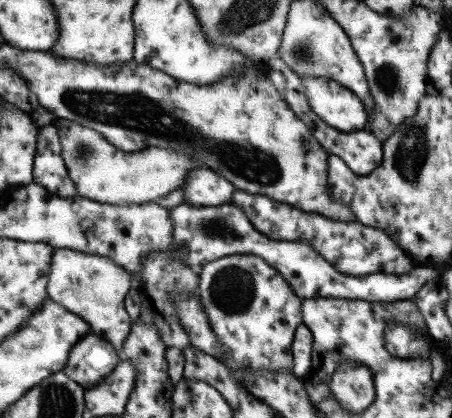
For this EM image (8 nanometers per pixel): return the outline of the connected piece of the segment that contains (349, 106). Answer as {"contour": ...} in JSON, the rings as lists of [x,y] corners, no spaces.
{"contour":[[[303,77],[301,83],[309,108],[327,126],[347,133],[367,127],[368,116],[361,100],[339,83],[319,77]]]}

